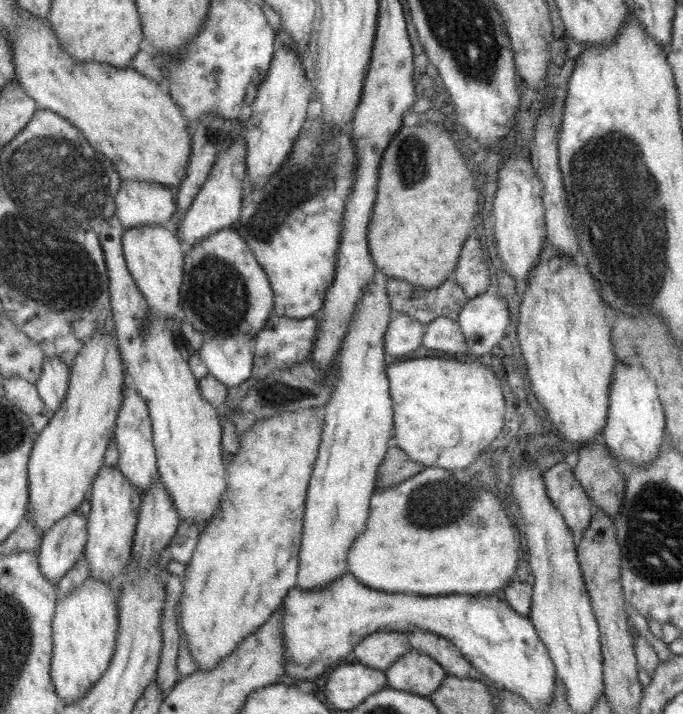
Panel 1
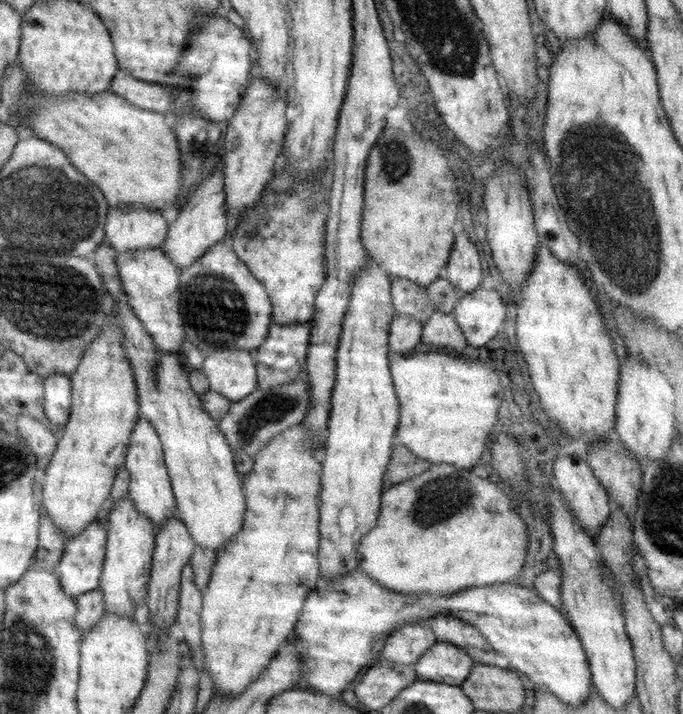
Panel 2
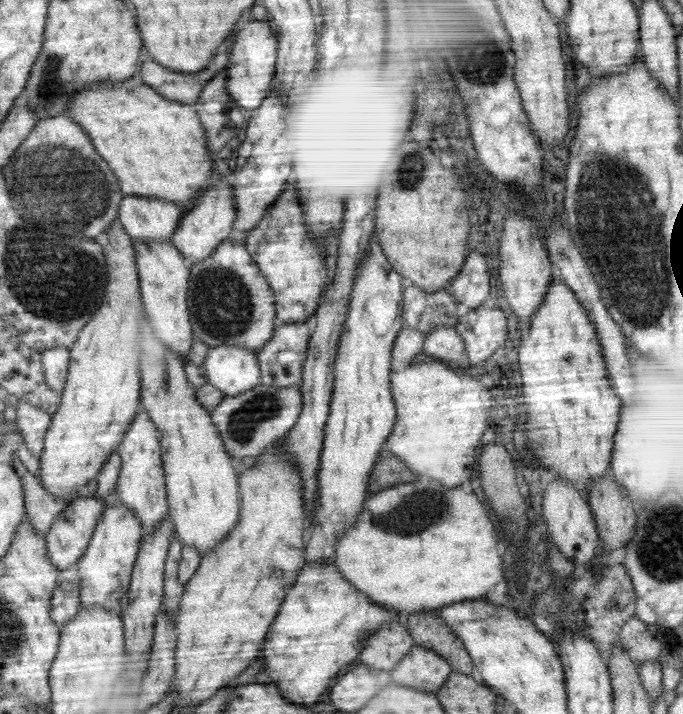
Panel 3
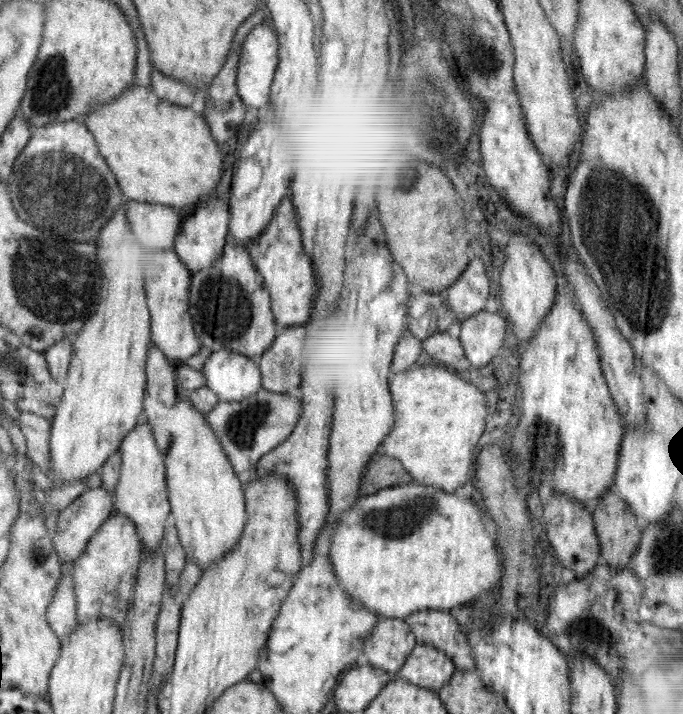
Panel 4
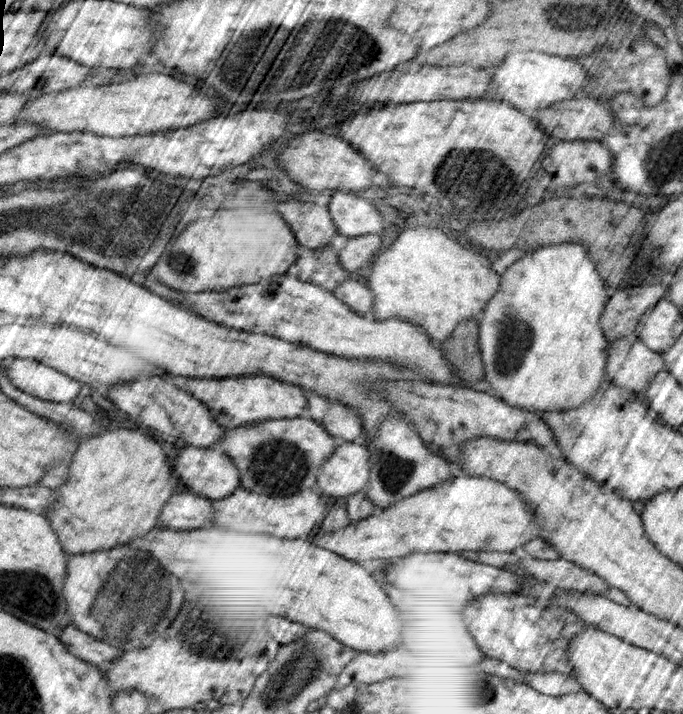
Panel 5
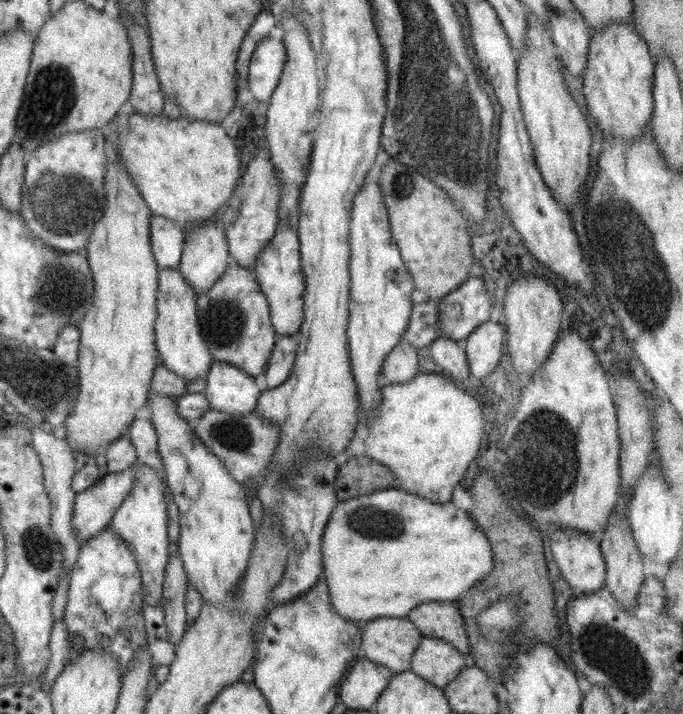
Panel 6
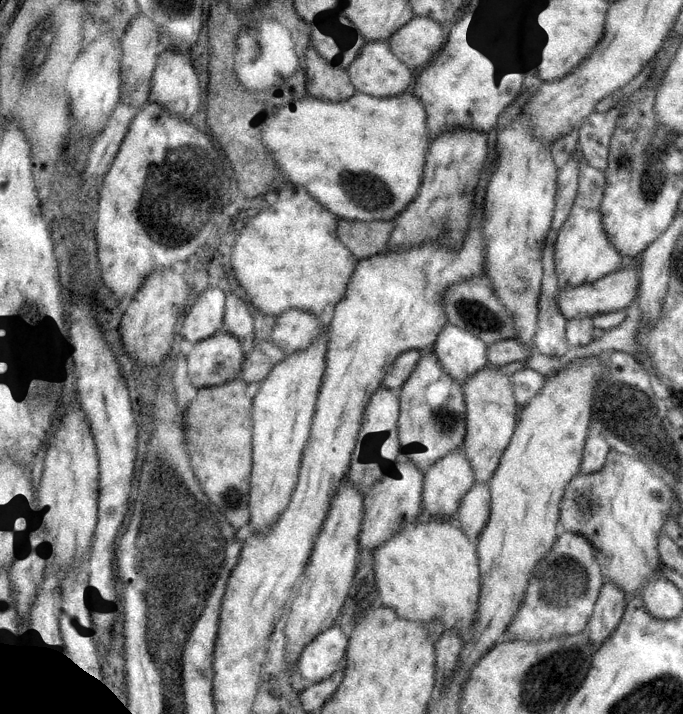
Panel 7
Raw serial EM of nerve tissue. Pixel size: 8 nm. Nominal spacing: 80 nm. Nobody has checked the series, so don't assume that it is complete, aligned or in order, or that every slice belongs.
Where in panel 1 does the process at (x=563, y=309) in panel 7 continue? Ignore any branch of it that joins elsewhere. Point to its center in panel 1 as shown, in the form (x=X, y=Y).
(x=60, y=547)

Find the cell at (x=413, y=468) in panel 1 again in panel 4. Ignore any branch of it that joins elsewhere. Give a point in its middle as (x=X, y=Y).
(x=383, y=471)

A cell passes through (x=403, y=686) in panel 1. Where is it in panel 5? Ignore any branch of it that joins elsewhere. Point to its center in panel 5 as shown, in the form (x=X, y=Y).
(x=661, y=327)

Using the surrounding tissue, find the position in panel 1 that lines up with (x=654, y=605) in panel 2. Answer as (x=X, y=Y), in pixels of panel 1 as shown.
(x=632, y=630)

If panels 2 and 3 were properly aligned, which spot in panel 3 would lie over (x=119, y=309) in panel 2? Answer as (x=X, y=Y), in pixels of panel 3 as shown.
(x=124, y=291)

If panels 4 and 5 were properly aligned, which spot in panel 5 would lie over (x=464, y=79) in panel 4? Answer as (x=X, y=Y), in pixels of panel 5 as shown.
(x=92, y=184)

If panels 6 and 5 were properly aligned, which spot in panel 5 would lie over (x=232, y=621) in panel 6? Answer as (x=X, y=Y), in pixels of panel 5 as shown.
(x=580, y=514)

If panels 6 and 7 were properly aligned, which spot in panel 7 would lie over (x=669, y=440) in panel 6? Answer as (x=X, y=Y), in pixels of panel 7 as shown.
(x=53, y=180)

